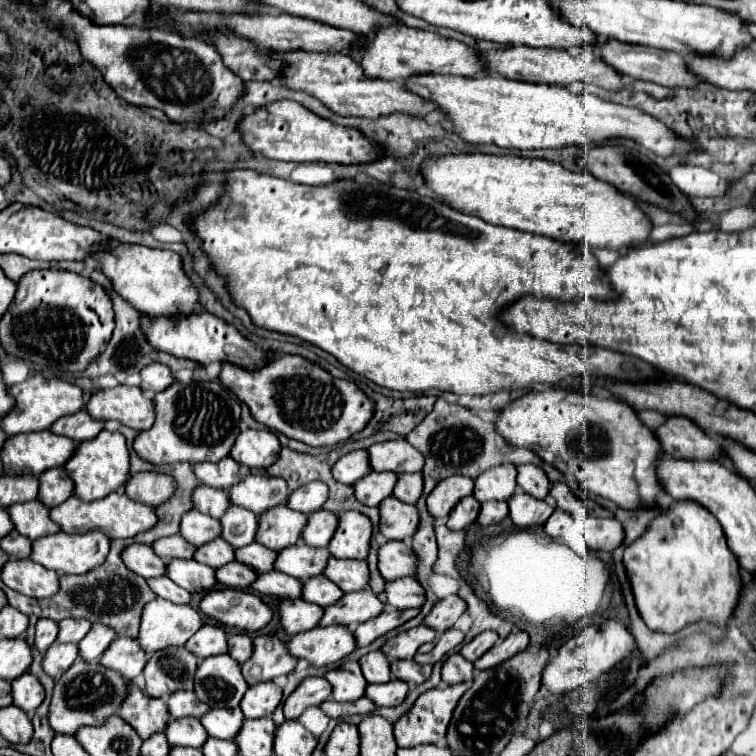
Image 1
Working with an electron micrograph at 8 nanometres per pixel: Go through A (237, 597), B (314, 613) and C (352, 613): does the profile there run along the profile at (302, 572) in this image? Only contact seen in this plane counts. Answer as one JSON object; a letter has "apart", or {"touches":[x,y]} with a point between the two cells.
{"A":"apart","B":"apart","C":"apart"}

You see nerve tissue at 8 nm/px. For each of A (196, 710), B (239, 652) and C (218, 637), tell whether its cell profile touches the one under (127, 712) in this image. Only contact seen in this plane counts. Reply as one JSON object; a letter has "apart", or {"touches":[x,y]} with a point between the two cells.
{"A":{"touches":[168,709]},"B":"apart","C":"apart"}

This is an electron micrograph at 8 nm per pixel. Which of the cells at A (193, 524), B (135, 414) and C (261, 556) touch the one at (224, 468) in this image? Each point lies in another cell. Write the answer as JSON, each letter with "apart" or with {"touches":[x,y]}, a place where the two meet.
{"A":"apart","B":"apart","C":"apart"}

